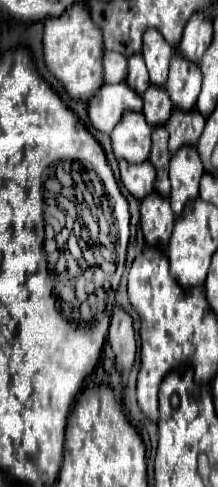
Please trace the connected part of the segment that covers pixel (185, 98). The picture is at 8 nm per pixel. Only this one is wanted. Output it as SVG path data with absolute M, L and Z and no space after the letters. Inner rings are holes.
M179 53L171 59L169 81L165 85L173 105L181 111L191 111L197 103L197 95L201 91L201 71L195 63L183 59Z

